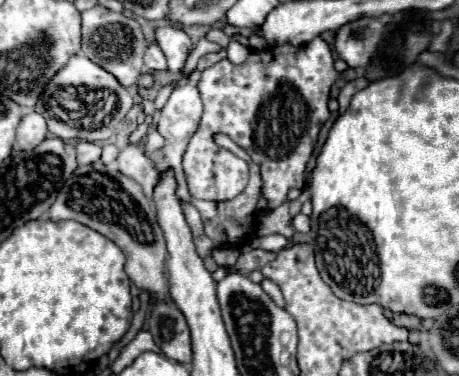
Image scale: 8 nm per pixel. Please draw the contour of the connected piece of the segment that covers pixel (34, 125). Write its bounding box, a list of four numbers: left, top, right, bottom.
[16,112,48,152]

